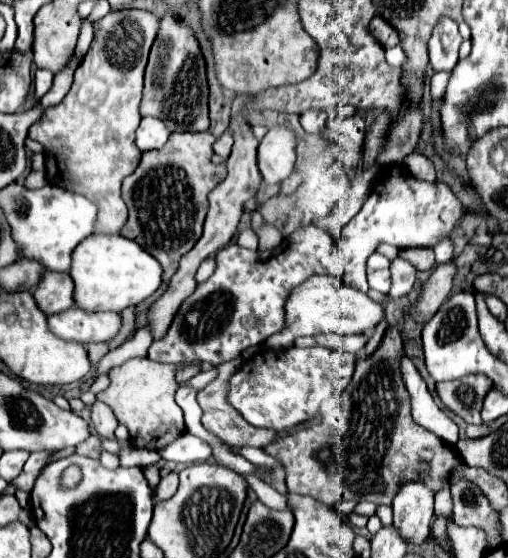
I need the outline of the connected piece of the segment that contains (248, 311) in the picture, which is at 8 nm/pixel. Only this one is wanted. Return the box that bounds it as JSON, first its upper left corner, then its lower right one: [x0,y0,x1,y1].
[149,223,345,365]

